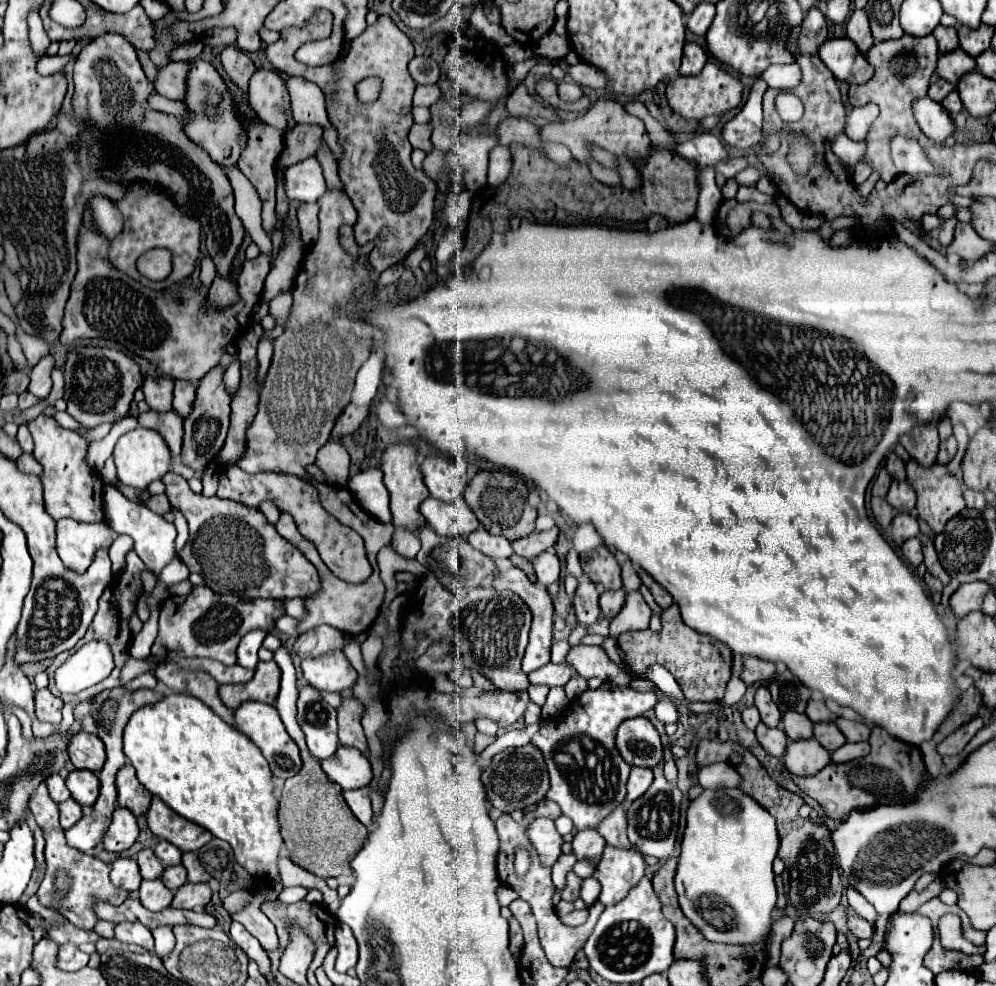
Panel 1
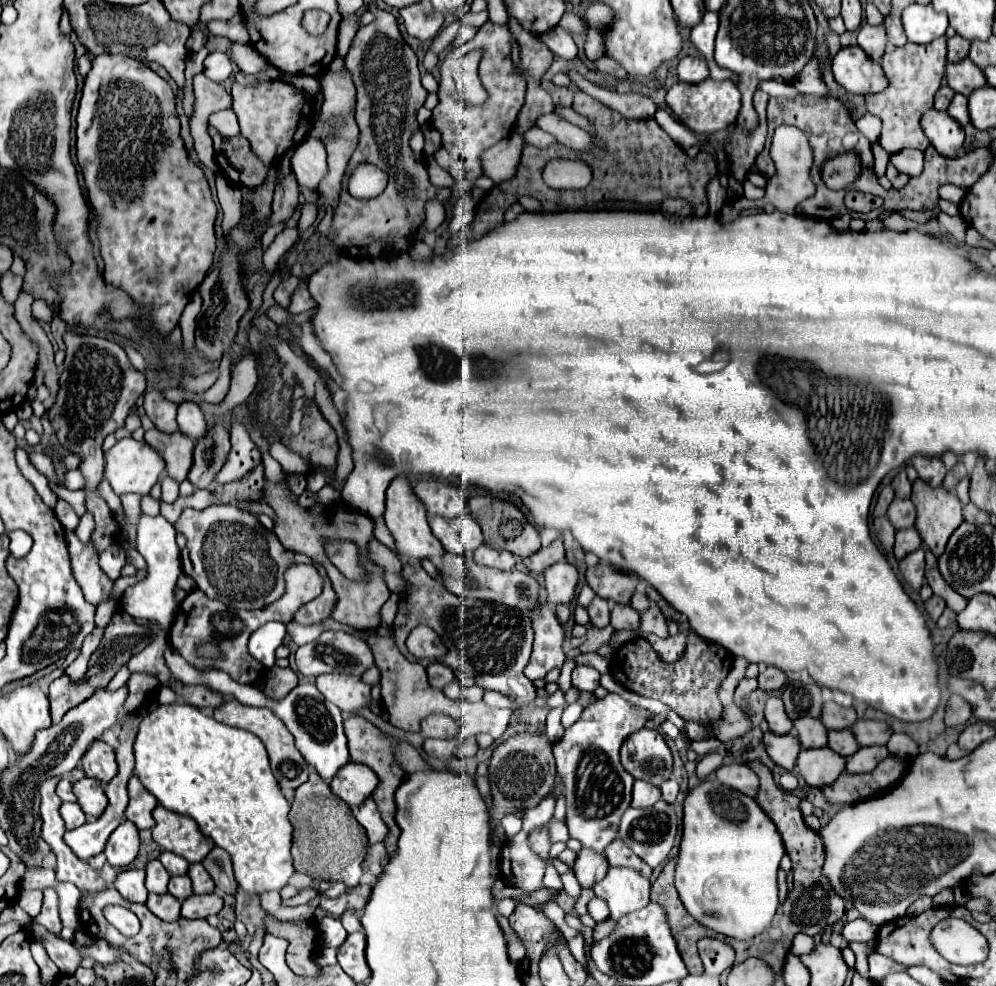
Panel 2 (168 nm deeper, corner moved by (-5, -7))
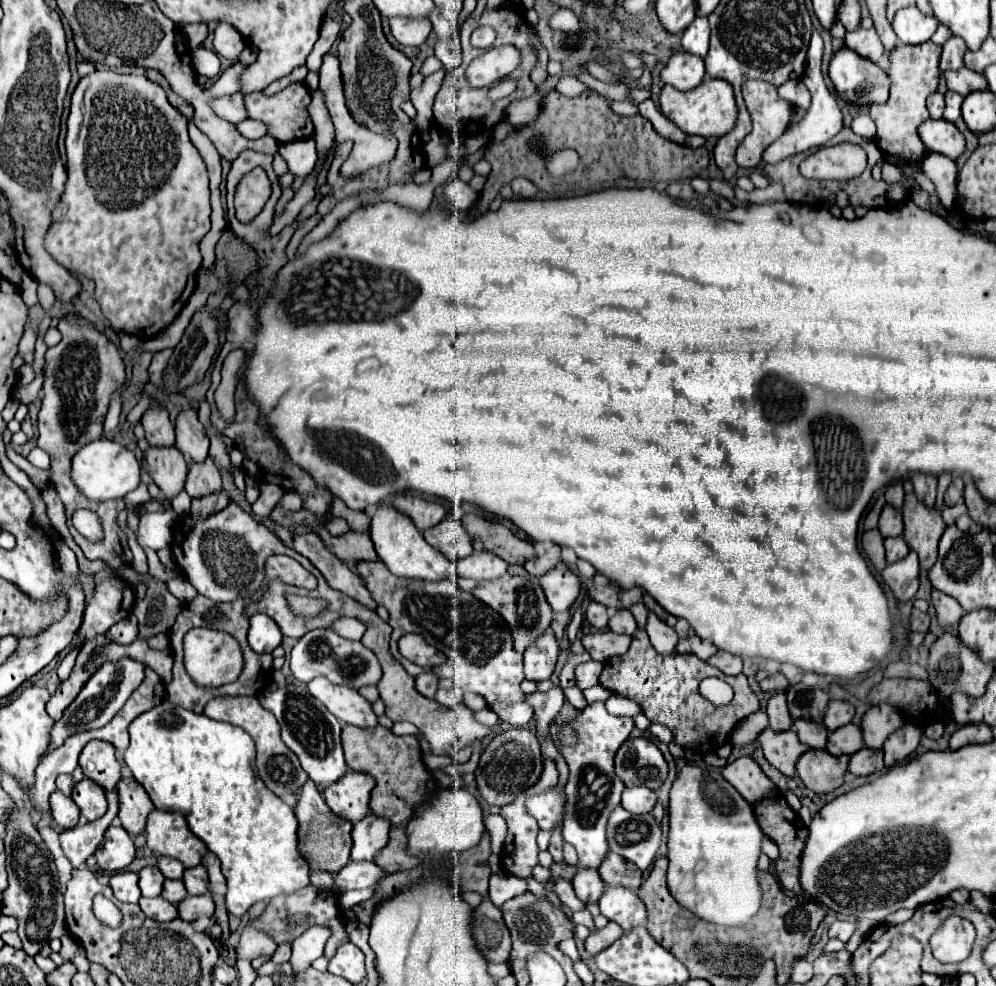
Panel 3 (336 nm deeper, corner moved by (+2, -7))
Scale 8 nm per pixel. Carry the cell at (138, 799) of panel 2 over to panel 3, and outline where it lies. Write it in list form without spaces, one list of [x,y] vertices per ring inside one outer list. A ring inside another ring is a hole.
[[[122,779],[116,787],[118,791],[118,819],[130,835],[140,835],[146,827],[146,817],[154,809],[144,787],[130,779]]]

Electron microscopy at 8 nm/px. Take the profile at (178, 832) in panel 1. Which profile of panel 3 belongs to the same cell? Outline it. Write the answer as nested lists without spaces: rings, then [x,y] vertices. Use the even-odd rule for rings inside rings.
[[[154,809],[148,815],[148,823],[146,823],[144,835],[146,835],[148,847],[152,849],[152,853],[174,857],[174,859],[182,861],[184,867],[196,867],[196,865],[200,865],[204,853],[208,851],[208,847],[190,831],[184,815],[180,815],[180,813],[170,813],[170,811],[158,811],[158,809]]]

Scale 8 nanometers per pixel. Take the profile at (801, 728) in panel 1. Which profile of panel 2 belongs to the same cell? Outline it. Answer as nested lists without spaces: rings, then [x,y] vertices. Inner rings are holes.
[[[799,717],[797,721],[793,721],[793,731],[803,749],[827,745],[827,729],[823,727],[823,723],[819,719]]]

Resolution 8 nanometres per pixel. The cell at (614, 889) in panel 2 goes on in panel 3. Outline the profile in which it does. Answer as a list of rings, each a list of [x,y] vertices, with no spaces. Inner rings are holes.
[[[618,885],[606,887],[598,905],[602,915],[608,917],[608,921],[618,923],[624,931],[630,931],[646,923],[644,903],[634,891],[626,887],[618,887]]]

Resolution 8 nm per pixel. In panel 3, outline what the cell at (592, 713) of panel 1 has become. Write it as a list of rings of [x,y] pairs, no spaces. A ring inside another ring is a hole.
[[[592,703],[592,705],[588,705],[584,711],[580,711],[576,721],[564,721],[564,719],[558,717],[554,721],[552,729],[550,729],[556,747],[560,749],[562,757],[566,759],[566,763],[570,767],[570,777],[568,777],[568,783],[566,783],[566,799],[568,801],[566,801],[566,817],[564,817],[562,835],[564,835],[564,841],[568,841],[576,849],[576,853],[578,853],[578,867],[598,869],[602,865],[606,853],[608,853],[608,845],[606,845],[606,821],[610,817],[610,809],[614,809],[614,805],[620,803],[620,795],[624,791],[622,781],[614,773],[614,755],[616,755],[618,747],[628,739],[632,729],[634,729],[634,721],[630,717],[610,715],[606,711],[604,703]],[[564,723],[570,725],[578,733],[578,741],[572,747],[560,747],[558,745],[558,729],[562,729]]]

